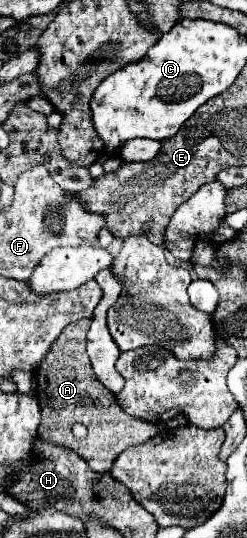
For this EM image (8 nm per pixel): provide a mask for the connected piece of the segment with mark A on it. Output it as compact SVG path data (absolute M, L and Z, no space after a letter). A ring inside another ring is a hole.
M90 319L70 323L52 343L50 351L46 353L46 357L42 359L36 371L36 381L38 381L36 397L42 407L42 423L38 427L38 437L56 445L72 447L80 457L84 457L90 463L94 471L104 473L110 471L114 459L124 449L146 443L158 433L158 427L154 423L146 423L122 413L122 409L114 399L114 393L110 393L96 379L86 355L88 327L90 327ZM74 423L82 423L88 427L86 439L76 439L72 435L70 427Z

